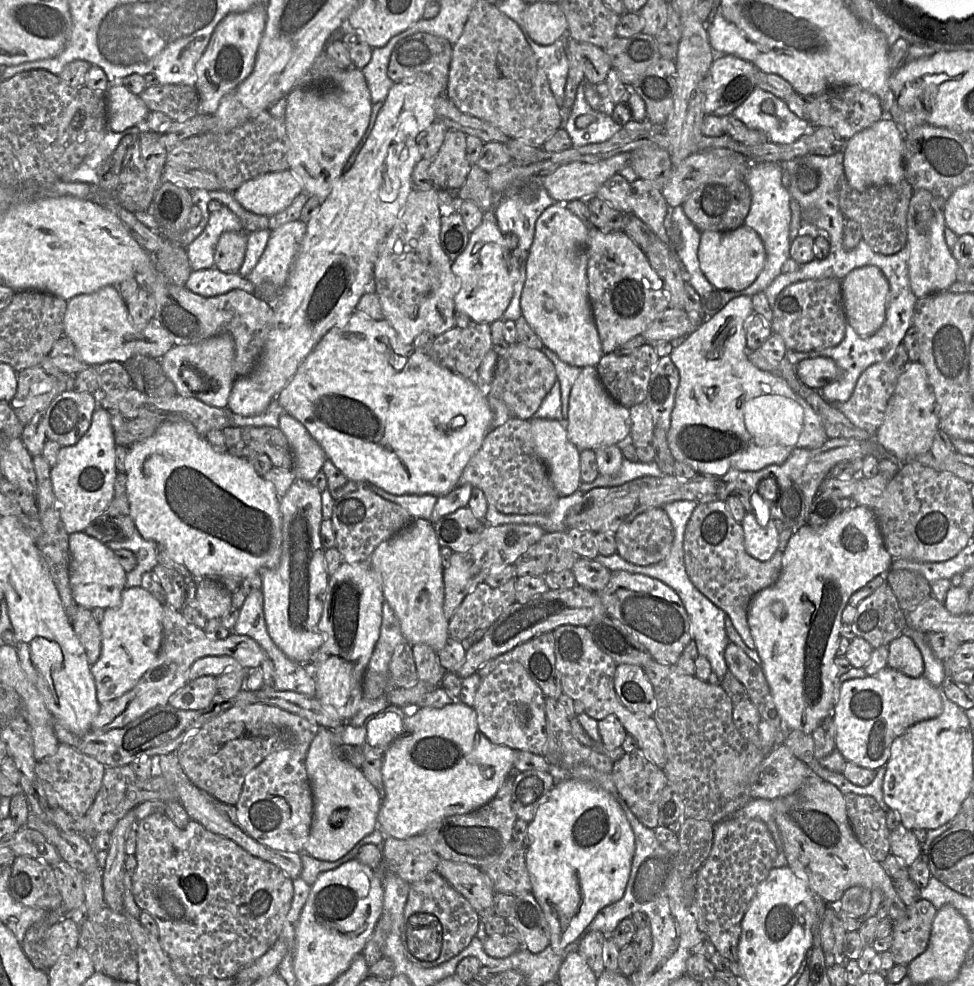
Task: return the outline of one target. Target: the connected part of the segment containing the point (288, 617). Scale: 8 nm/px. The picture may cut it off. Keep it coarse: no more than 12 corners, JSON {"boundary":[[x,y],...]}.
{"boundary":[[321,492],[279,500],[282,553],[260,571],[269,636],[300,663],[323,643]]}

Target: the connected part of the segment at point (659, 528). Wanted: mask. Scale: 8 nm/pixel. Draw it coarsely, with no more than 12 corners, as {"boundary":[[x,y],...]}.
{"boundary":[[655,507],[615,532],[621,558],[648,566],[668,556],[674,529]]}

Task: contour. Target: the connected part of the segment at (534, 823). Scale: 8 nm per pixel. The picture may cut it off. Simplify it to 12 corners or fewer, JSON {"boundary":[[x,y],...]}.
{"boundary":[[554,785],[528,824],[561,955],[623,897],[635,835],[611,794]]}

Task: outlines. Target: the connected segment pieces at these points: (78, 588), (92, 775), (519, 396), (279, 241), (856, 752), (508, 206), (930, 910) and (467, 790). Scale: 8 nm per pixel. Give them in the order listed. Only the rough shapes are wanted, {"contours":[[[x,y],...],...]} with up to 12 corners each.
{"contours":[[[85,532],[69,535],[78,606],[121,604],[126,572]],[[62,743],[49,765],[58,806],[85,816],[106,767]],[[541,350],[498,356],[490,394],[531,420],[556,380]],[[296,220],[271,230],[245,278],[286,285],[306,228]],[[887,666],[840,684],[836,749],[876,771],[938,717],[938,688]],[[543,177],[515,181],[494,209],[504,235],[529,252],[537,219],[555,203]],[[926,899],[893,921],[889,951],[909,965],[927,949],[937,912]],[[419,707],[383,754],[386,837],[496,795],[517,750],[475,709]]]}

